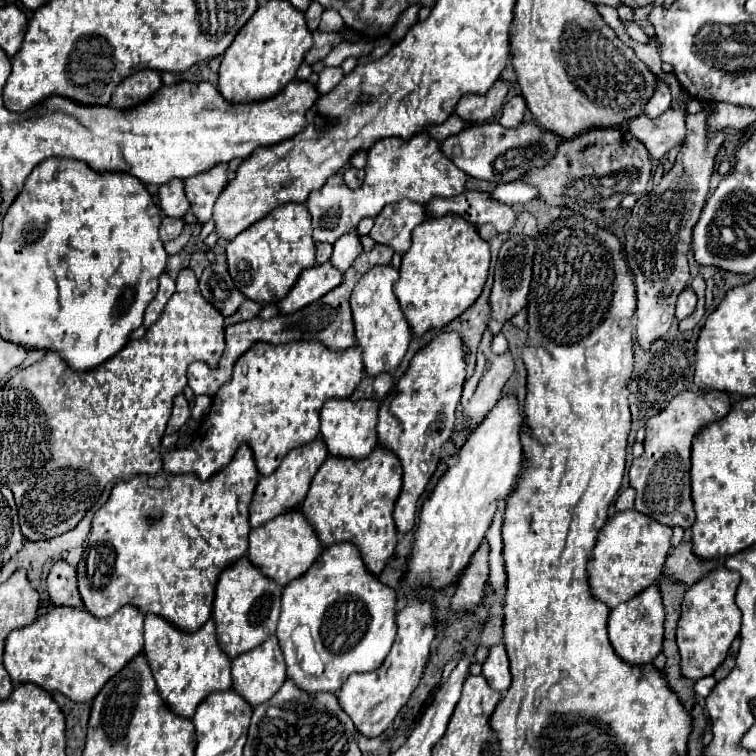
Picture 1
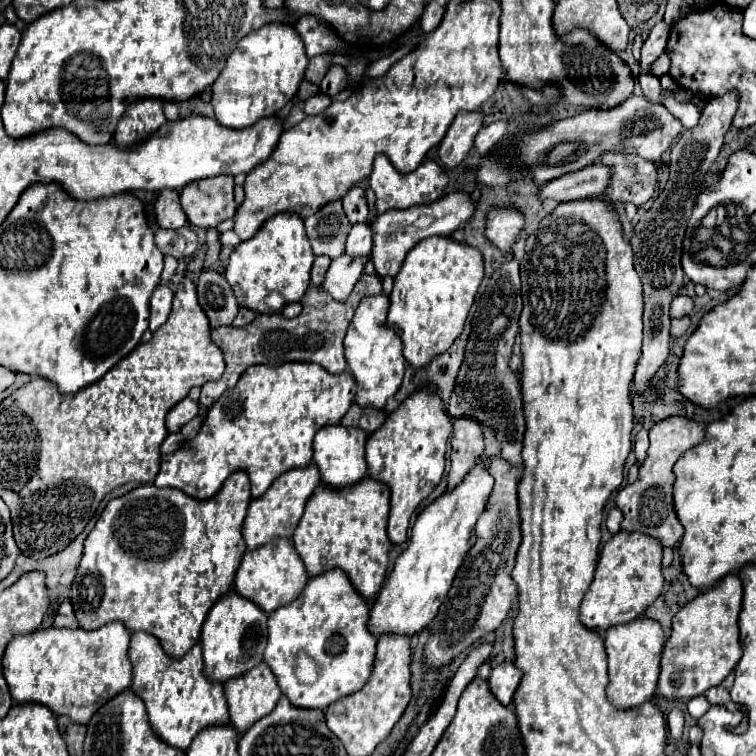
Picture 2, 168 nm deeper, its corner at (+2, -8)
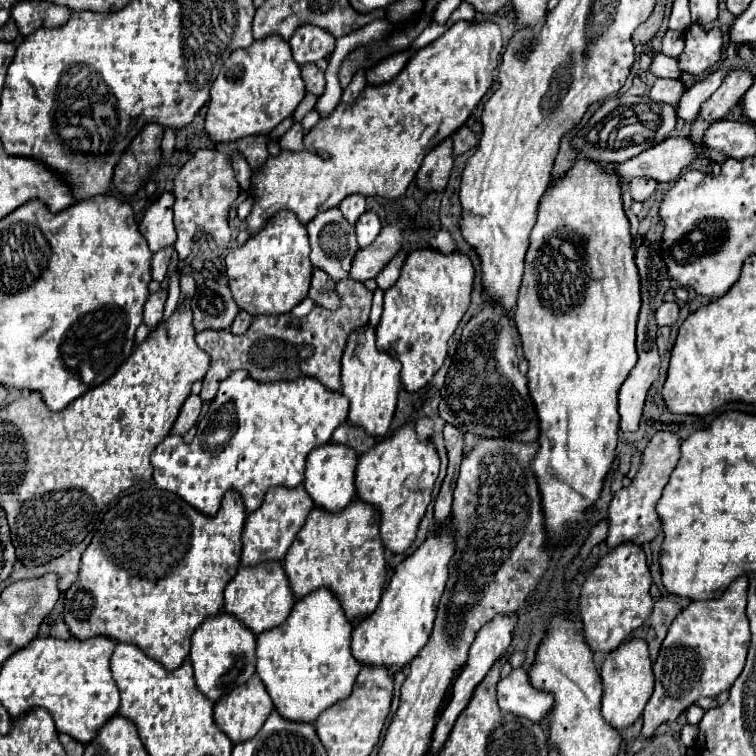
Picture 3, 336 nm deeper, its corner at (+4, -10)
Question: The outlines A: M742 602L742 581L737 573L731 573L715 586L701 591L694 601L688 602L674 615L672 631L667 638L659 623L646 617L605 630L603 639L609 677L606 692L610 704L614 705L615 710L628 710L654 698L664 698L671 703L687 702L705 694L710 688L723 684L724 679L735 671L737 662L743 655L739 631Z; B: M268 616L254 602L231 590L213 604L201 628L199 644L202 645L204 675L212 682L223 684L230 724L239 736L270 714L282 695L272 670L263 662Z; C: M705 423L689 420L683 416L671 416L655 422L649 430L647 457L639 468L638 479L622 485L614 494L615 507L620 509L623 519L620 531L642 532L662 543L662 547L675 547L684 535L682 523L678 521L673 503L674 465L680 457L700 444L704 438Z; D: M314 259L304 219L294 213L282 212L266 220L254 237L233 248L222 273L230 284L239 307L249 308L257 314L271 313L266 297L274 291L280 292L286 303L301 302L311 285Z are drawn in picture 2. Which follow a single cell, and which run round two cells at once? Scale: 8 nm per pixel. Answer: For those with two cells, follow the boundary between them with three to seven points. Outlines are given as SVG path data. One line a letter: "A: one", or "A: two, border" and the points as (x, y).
A: two, border (666, 638), (661, 649), (660, 670), (653, 694), (654, 697)
B: two, border (262, 661), (242, 673), (223, 684)
C: one
D: one

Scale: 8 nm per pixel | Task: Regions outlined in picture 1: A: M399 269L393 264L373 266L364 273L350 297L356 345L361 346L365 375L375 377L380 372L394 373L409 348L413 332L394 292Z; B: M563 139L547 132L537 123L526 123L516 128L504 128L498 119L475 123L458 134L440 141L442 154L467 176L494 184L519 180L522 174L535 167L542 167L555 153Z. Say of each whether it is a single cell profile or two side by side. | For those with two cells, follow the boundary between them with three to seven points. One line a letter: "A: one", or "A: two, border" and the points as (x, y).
A: one
B: one

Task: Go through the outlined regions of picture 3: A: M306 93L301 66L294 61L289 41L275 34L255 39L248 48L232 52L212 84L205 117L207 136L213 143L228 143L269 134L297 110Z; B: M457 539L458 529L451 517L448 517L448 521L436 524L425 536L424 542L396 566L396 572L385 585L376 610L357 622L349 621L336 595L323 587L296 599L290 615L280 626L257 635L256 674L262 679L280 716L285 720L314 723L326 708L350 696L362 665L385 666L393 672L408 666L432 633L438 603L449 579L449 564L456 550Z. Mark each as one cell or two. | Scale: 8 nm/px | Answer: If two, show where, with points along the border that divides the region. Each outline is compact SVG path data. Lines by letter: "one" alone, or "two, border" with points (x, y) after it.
A: one
B: two, border (354, 622), (351, 631), (350, 649), (351, 654), (361, 665)

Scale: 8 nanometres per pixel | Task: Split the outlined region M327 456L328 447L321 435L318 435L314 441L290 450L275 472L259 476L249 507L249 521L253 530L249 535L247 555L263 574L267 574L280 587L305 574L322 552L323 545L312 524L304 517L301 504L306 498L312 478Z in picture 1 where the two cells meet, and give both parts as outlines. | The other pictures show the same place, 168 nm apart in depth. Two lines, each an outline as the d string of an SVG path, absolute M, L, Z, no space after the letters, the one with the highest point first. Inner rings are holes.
M318 435L314 441L290 450L275 472L267 476L260 475L249 507L251 528L257 529L265 522L279 517L279 514L301 507L310 483L312 483L312 478L314 478L318 468L324 463L327 456L329 456L328 447L326 447L321 435Z
M299 507L279 514L279 517L251 530L247 555L253 564L263 571L263 574L267 574L267 577L276 581L280 587L284 587L292 579L305 574L320 556L322 549L323 545L316 531L313 530L312 524L304 517Z

